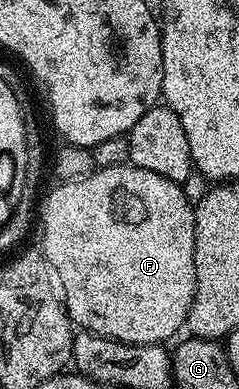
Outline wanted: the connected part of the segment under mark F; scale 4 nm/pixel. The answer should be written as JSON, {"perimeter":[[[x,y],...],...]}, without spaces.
{"perimeter":[[[117,166],[116,168],[104,168],[103,170],[95,168],[89,176],[81,178],[75,182],[64,182],[55,185],[55,190],[46,198],[46,203],[41,203],[40,220],[42,216],[42,246],[40,245],[41,253],[44,255],[49,269],[52,271],[53,277],[56,279],[57,285],[60,287],[60,297],[65,305],[66,313],[70,315],[70,321],[75,327],[81,328],[83,331],[92,334],[102,334],[105,338],[115,338],[118,342],[127,342],[128,344],[144,344],[145,346],[156,346],[159,344],[169,343],[169,338],[177,332],[178,329],[183,329],[186,326],[186,318],[190,314],[192,308],[192,300],[196,292],[196,260],[194,259],[194,206],[189,198],[186,197],[181,185],[172,180],[168,180],[164,176],[156,176],[156,172],[148,172],[139,166]]]}

